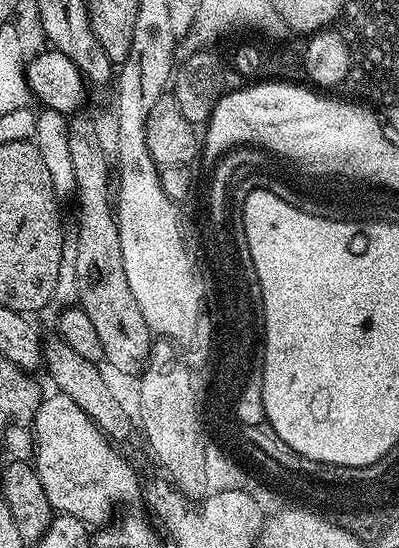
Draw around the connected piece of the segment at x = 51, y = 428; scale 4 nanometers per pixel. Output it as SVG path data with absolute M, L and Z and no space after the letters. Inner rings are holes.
M56 392L54 396L48 396L44 400L35 416L33 464L41 479L41 487L45 487L45 495L56 514L76 516L88 527L102 527L116 516L115 505L140 496L141 480L135 474L134 467L115 450L118 448L91 422L89 415L85 415L85 411L81 411L81 407L73 403L73 399L61 392Z

